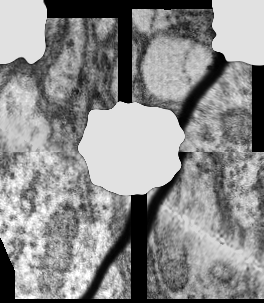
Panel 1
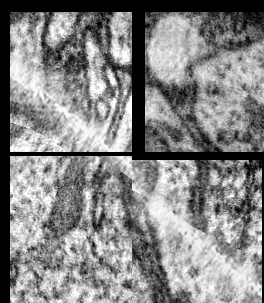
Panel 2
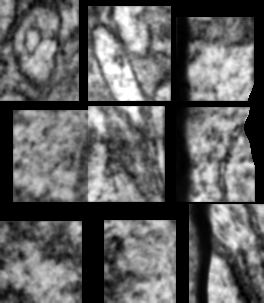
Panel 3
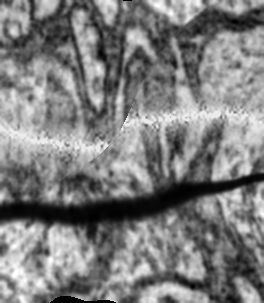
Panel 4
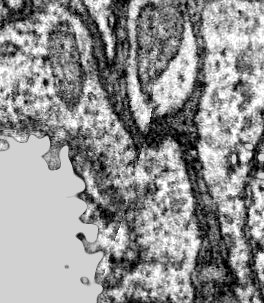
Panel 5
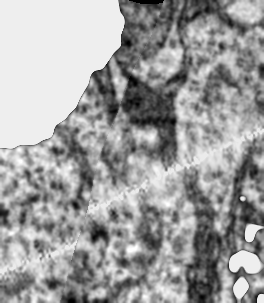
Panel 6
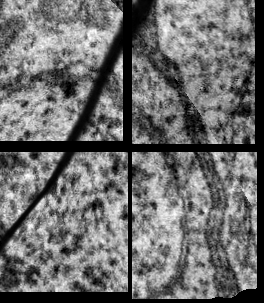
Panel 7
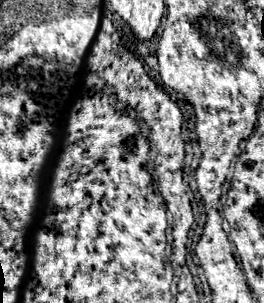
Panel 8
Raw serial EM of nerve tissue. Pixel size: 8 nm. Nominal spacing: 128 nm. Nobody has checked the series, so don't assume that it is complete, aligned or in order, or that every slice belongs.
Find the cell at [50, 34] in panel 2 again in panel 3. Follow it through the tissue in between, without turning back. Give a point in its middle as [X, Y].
[70, 2]

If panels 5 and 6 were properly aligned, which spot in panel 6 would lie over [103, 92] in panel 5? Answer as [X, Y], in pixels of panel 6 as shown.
[83, 108]

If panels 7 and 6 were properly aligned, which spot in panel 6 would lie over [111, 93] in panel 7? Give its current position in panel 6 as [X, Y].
[92, 148]

